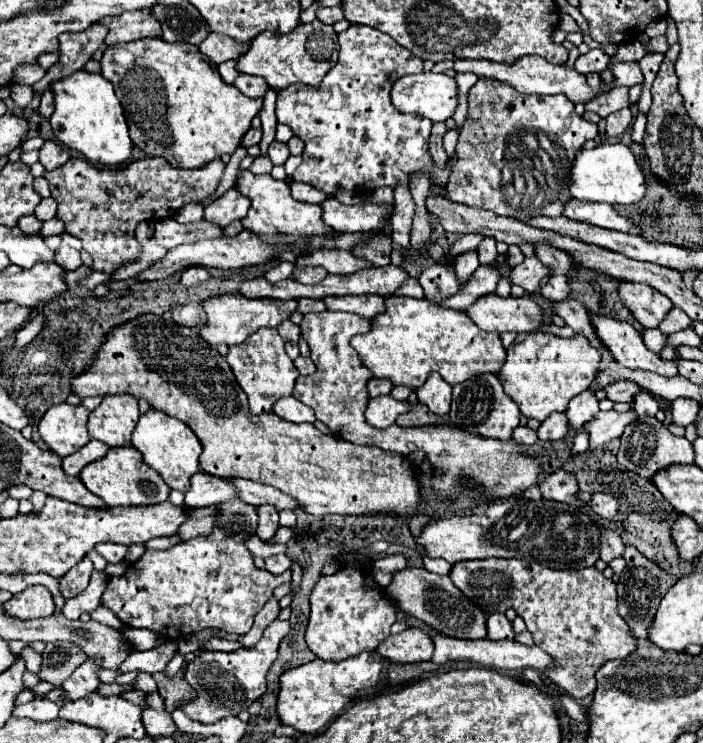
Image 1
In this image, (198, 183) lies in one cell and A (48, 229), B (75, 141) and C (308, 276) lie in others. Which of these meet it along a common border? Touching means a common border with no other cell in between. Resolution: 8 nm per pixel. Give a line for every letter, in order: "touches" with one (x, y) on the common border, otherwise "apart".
A: touches (62, 221)
B: touches (101, 166)
C: apart

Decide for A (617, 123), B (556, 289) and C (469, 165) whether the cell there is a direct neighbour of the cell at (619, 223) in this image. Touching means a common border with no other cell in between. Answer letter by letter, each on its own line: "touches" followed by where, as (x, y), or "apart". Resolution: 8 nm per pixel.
A: apart
B: apart
C: touches (564, 205)

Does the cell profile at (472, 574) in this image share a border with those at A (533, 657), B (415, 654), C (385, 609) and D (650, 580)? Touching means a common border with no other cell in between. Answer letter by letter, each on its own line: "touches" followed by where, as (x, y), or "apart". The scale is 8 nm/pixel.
A: touches (549, 655)
B: apart
C: apart
D: touches (621, 616)

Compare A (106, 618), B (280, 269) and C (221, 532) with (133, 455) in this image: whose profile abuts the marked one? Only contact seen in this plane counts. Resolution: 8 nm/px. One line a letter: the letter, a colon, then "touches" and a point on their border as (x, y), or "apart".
A: apart
B: apart
C: apart

